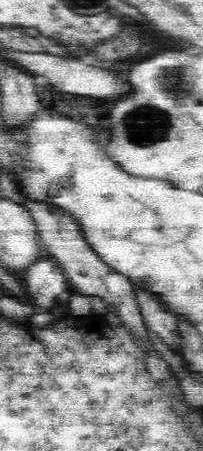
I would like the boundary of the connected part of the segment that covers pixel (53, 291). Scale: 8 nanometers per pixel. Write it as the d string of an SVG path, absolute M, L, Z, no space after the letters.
M39 258L28 265L25 281L31 304L40 311L56 308L60 296L71 291L63 268L53 258Z

